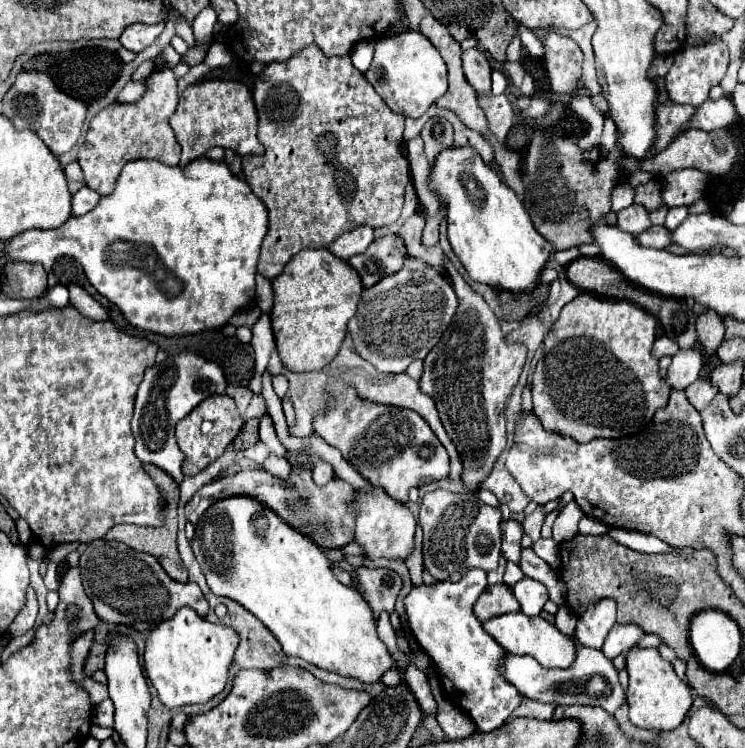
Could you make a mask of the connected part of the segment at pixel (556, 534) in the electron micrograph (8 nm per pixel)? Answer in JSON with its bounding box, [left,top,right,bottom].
[553,501,583,543]

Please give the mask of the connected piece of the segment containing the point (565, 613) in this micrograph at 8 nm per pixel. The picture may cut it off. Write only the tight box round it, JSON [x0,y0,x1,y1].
[555,605,575,635]

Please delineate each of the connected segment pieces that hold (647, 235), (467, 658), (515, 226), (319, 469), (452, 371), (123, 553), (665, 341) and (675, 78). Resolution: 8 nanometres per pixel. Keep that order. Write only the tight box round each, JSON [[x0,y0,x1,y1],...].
[[639,225,673,249],[403,569,521,731],[427,145,553,293],[313,457,333,485],[421,283,527,489],[79,539,209,631],[651,337,679,359],[665,41,729,107]]

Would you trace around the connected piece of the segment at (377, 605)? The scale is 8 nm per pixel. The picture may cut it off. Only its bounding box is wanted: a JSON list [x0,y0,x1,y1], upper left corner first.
[351,565,403,621]

